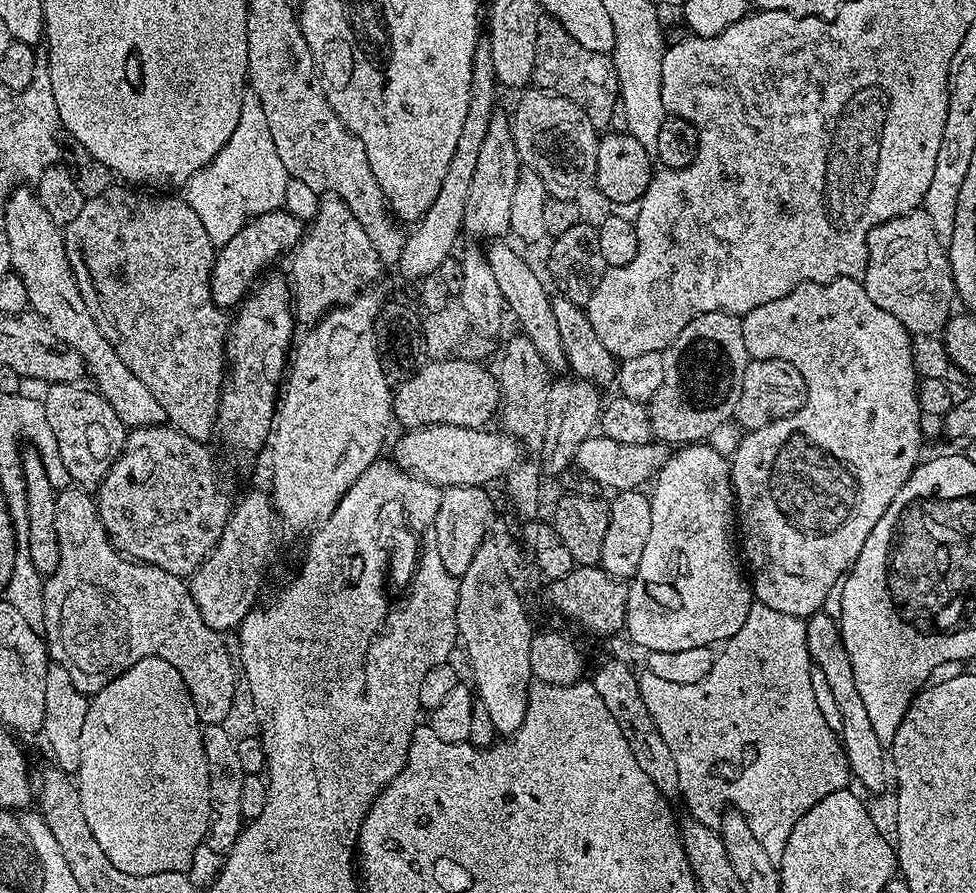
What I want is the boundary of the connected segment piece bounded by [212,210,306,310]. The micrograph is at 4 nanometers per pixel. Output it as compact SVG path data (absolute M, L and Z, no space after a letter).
M285 210L251 217L248 224L242 226L242 230L238 230L230 242L223 244L216 255L216 264L212 268L212 297L216 305L225 310L235 309L265 275L264 267L274 263L279 252L291 253L305 232L302 221Z

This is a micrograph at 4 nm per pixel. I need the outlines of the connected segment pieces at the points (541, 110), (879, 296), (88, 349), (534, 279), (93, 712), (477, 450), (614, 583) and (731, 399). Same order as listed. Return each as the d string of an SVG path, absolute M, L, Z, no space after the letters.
M539 86L529 87L521 91L519 96L520 105L516 108L516 116L514 115L514 135L521 161L527 167L536 169L548 187L549 197L580 198L596 182L600 145L596 125L582 106Z
M923 210L903 212L870 230L868 268L862 283L875 304L894 314L914 334L939 333L953 315L952 303L958 300L945 241Z
M21 186L8 199L6 210L6 228L12 254L14 272L25 282L29 292L31 311L43 320L78 354L82 354L87 371L96 378L95 387L100 395L114 406L120 420L129 429L149 428L155 424L164 424L166 415L162 402L150 392L150 386L138 378L124 361L117 345L104 337L98 321L92 317L92 308L72 273L72 264L68 261L68 248L64 245L61 225L54 222L46 206L40 201L31 187Z
M500 238L489 243L492 245L486 248L488 265L494 270L494 276L498 278L498 286L502 290L505 301L510 305L511 311L512 308L516 311L516 316L524 327L521 328L523 335L531 338L532 345L542 354L545 364L553 369L565 367L564 338L552 309L553 297L548 296L539 274L506 241L507 239Z
M157 656L142 658L142 662L134 662L126 674L114 678L110 686L95 693L88 701L86 726L82 726L82 762L78 773L78 783L82 794L82 810L86 813L86 822L90 822L90 830L94 830L94 838L98 846L102 846L102 854L110 858L110 862L118 870L131 876L149 876L163 872L182 872L192 864L194 850L205 843L208 834L208 821L212 818L212 799L210 798L210 774L204 749L204 728L200 722L200 712L192 701L192 691L186 686L182 674L170 662Z
M449 424L414 428L405 431L405 436L397 442L394 460L405 472L411 472L421 480L435 482L444 490L464 484L488 486L499 476L500 479L507 477L522 460L517 437L503 431L488 431L487 427L463 428Z
M585 564L573 567L570 574L547 585L548 600L568 620L598 632L602 636L623 633L628 619L629 585L619 576L611 576L603 566Z
M725 311L707 312L694 318L664 352L664 361L666 382L662 382L662 390L658 390L650 402L655 439L669 446L707 441L711 432L718 431L727 420L729 422L733 419L744 393L744 375L750 357L746 350L743 319L737 313Z

